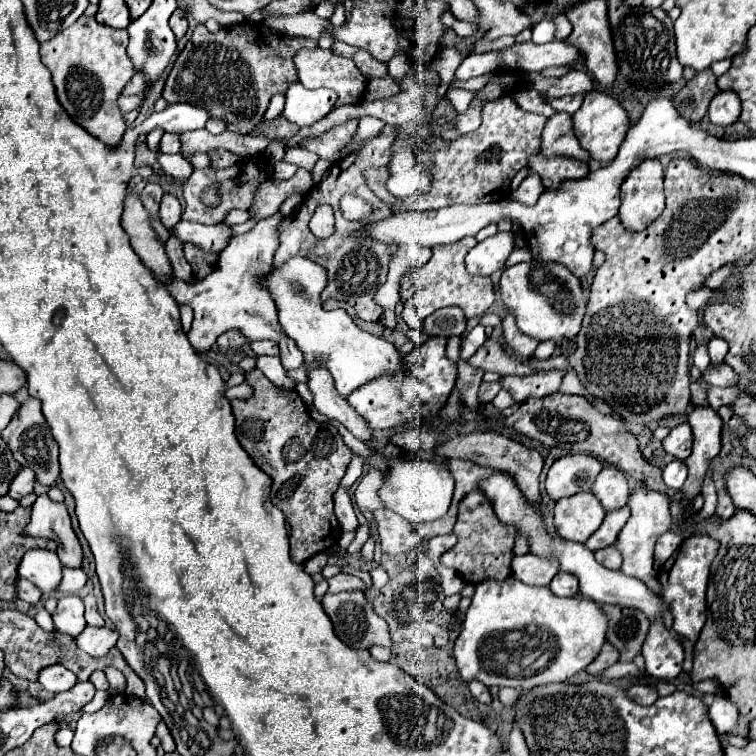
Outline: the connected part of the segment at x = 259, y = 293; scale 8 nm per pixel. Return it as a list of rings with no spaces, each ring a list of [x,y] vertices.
[[[277,212],[265,220],[259,220],[251,232],[231,238],[229,246],[225,250],[221,250],[221,254],[219,254],[221,268],[215,270],[213,274],[209,274],[205,280],[187,284],[187,282],[173,278],[169,284],[165,284],[177,302],[189,304],[195,312],[187,338],[197,352],[211,350],[211,346],[217,342],[219,334],[223,334],[231,328],[237,328],[243,332],[247,330],[249,340],[263,340],[263,338],[275,340],[281,348],[279,358],[281,358],[281,364],[285,370],[303,366],[301,350],[279,326],[275,302],[271,300],[269,292],[265,290],[267,286],[263,284],[263,278],[271,272],[273,254],[277,250],[277,226],[279,226],[281,218],[283,218],[283,214]]]

